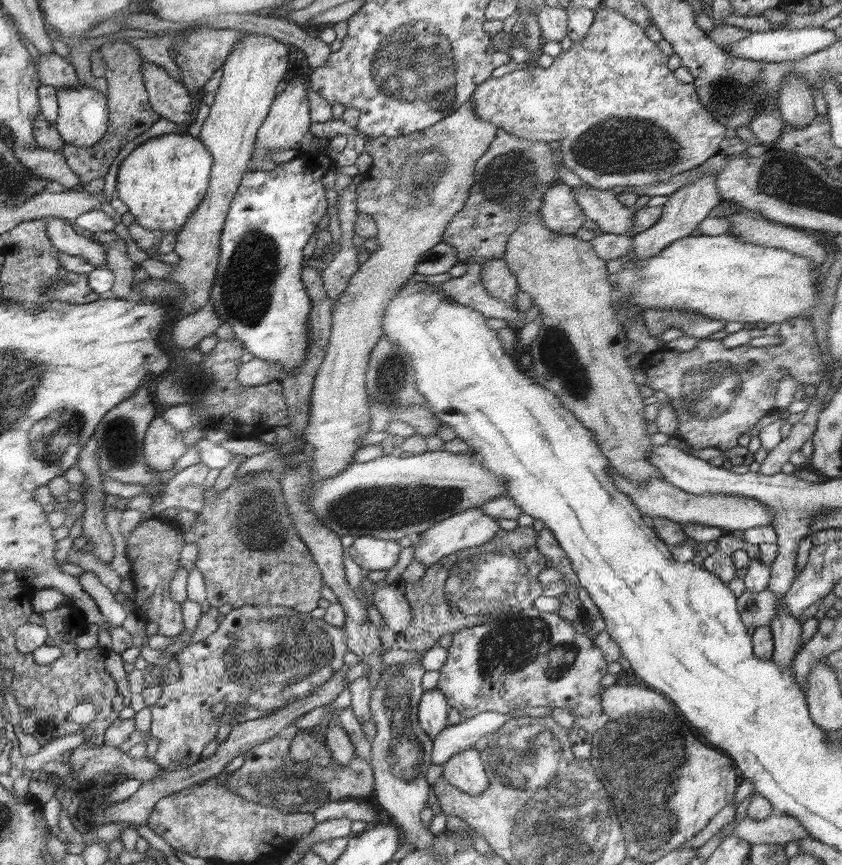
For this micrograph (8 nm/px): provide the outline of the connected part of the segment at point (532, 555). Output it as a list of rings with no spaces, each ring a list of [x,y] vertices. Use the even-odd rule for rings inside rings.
[[[518,525],[515,529],[504,530],[500,529],[494,538],[490,539],[486,544],[480,547],[472,547],[465,550],[460,550],[452,555],[444,556],[438,563],[433,563],[433,566],[427,567],[424,576],[418,580],[418,582],[406,582],[404,584],[404,594],[407,601],[413,607],[413,622],[410,626],[407,626],[400,632],[399,637],[396,640],[395,647],[402,650],[409,651],[428,651],[434,644],[438,644],[438,640],[442,640],[442,636],[450,636],[455,632],[462,632],[463,628],[474,628],[474,625],[481,625],[490,623],[490,621],[500,620],[503,617],[513,615],[517,612],[526,611],[529,608],[534,608],[534,602],[538,600],[539,596],[546,596],[544,592],[544,586],[542,585],[542,572],[546,572],[547,560],[545,556],[538,552],[536,548],[536,542],[538,542],[538,528],[534,527],[521,527]]]

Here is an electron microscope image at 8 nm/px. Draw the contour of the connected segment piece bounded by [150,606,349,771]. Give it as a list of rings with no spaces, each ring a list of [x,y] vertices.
[[[244,606],[240,608],[233,608],[222,620],[219,622],[218,629],[210,634],[207,639],[190,643],[175,655],[175,659],[180,665],[180,673],[178,681],[170,681],[162,679],[162,694],[160,699],[154,706],[151,706],[152,723],[151,734],[152,738],[158,740],[158,749],[153,755],[153,762],[159,764],[166,771],[173,771],[182,767],[189,767],[191,764],[197,763],[200,760],[200,755],[205,748],[212,742],[216,717],[211,713],[210,708],[217,703],[225,703],[231,708],[256,708],[259,710],[273,710],[281,706],[288,706],[298,700],[304,699],[310,695],[314,690],[322,685],[326,685],[328,681],[333,679],[339,671],[346,666],[344,663],[344,654],[348,652],[348,638],[344,628],[338,628],[324,619],[313,618],[310,613],[303,613],[295,611],[292,608],[281,608],[280,606]]]

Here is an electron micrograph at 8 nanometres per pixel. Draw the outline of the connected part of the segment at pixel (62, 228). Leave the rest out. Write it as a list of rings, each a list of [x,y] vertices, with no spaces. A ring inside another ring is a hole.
[[[49,218],[46,221],[46,232],[58,248],[59,252],[66,255],[84,258],[94,267],[107,265],[105,247],[90,238],[84,238],[76,234],[70,224]]]

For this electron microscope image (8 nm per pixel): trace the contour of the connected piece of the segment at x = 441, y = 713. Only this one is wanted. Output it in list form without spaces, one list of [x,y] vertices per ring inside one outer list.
[[[438,688],[424,692],[421,697],[417,711],[419,726],[431,741],[448,728],[446,720],[448,720],[448,708],[451,708],[448,704],[446,694],[438,691]]]

